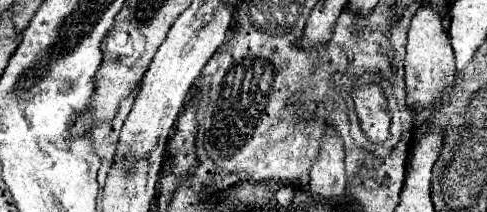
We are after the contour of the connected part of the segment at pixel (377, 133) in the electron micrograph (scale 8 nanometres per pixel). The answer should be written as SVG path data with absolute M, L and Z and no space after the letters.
M369 86L363 90L357 90L353 94L355 100L355 112L359 116L363 132L373 142L383 142L389 138L389 126L391 126L391 114L387 110L387 102L379 88Z

